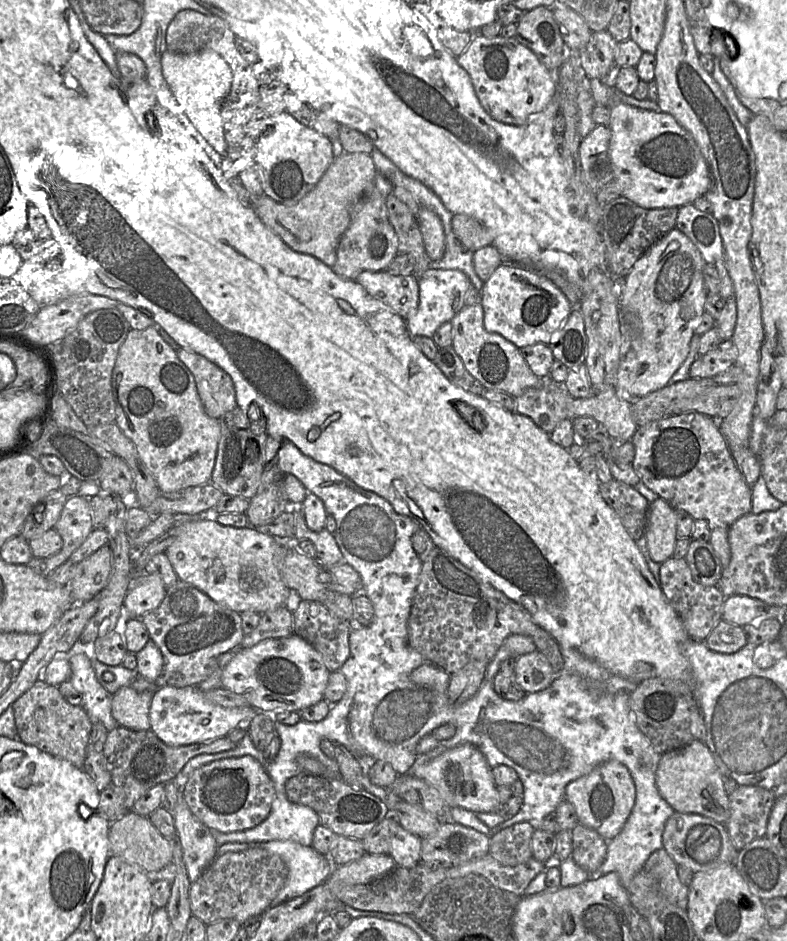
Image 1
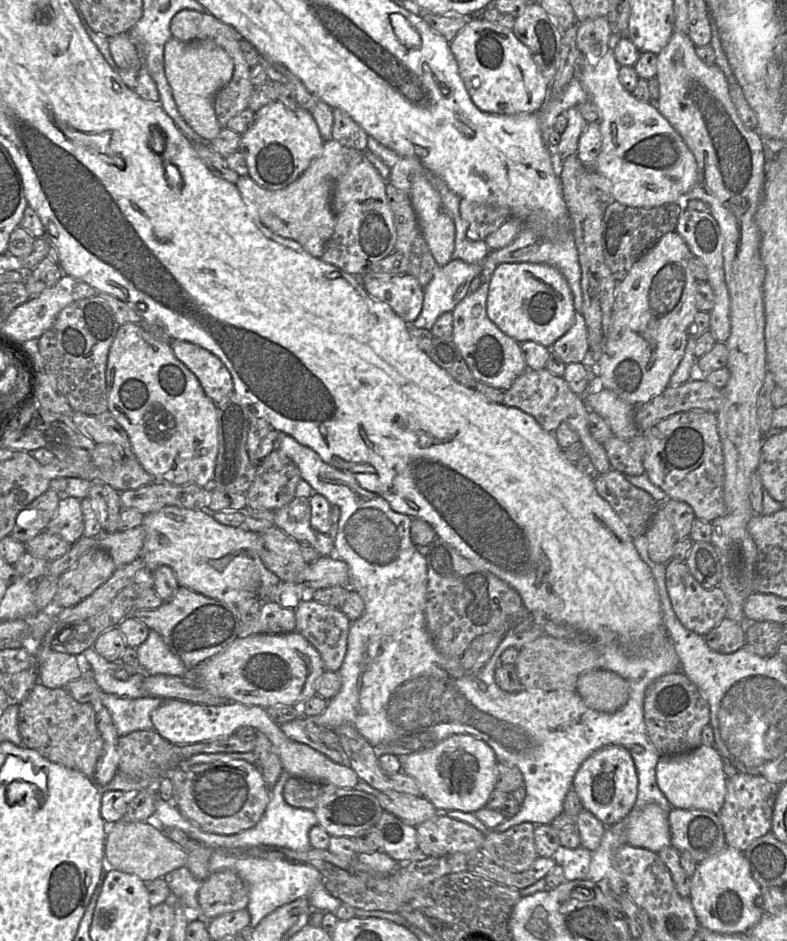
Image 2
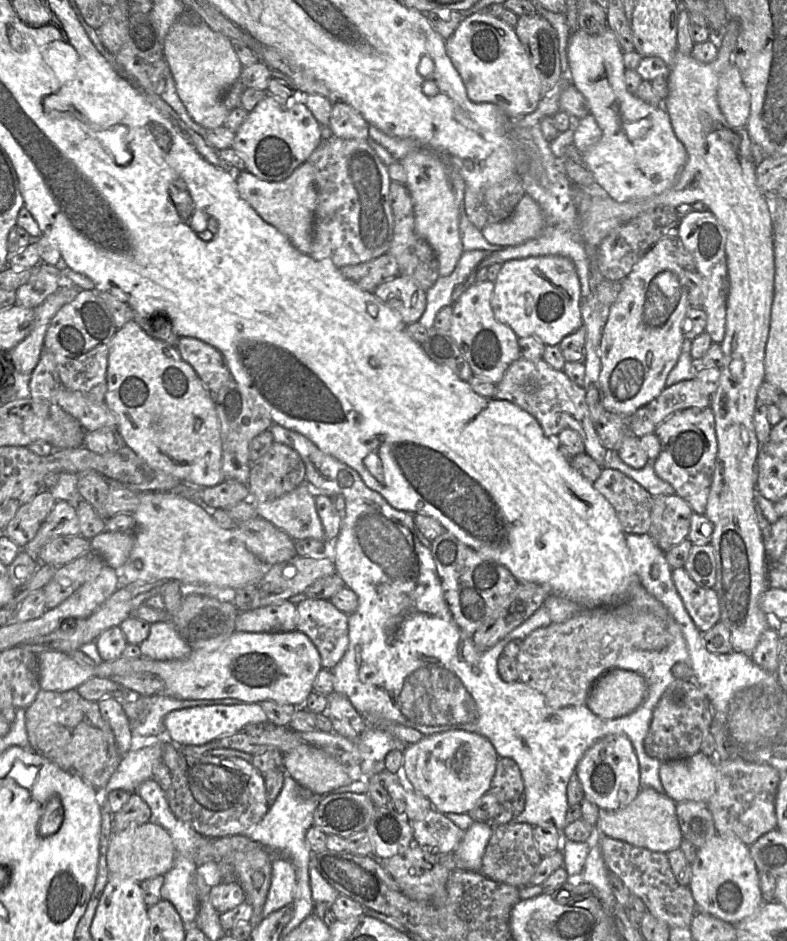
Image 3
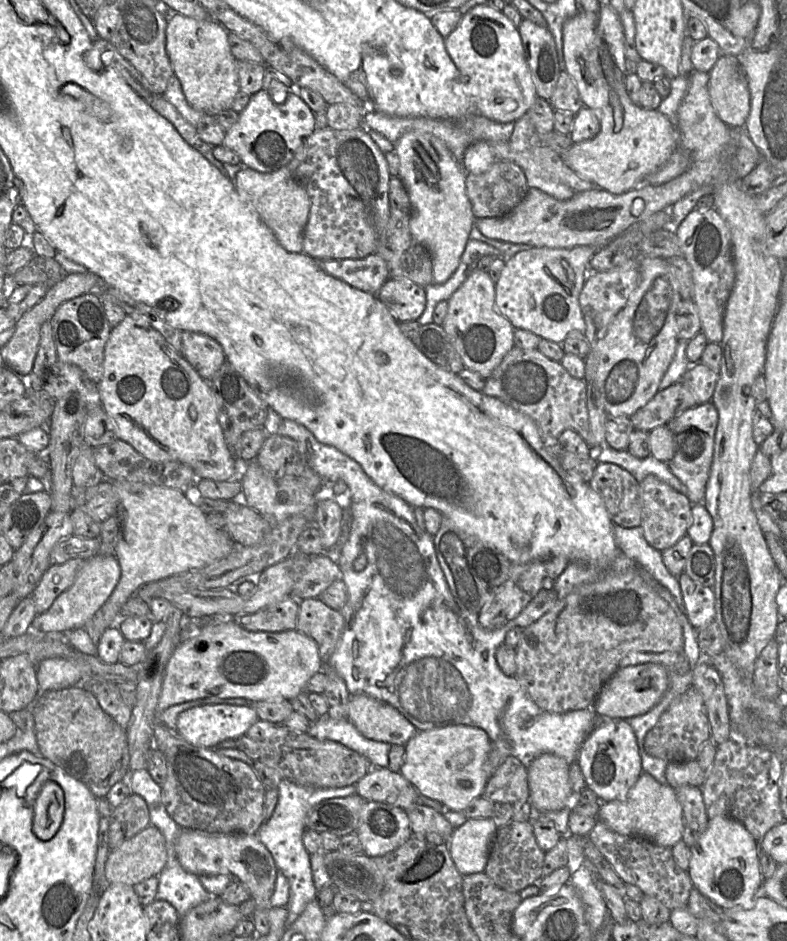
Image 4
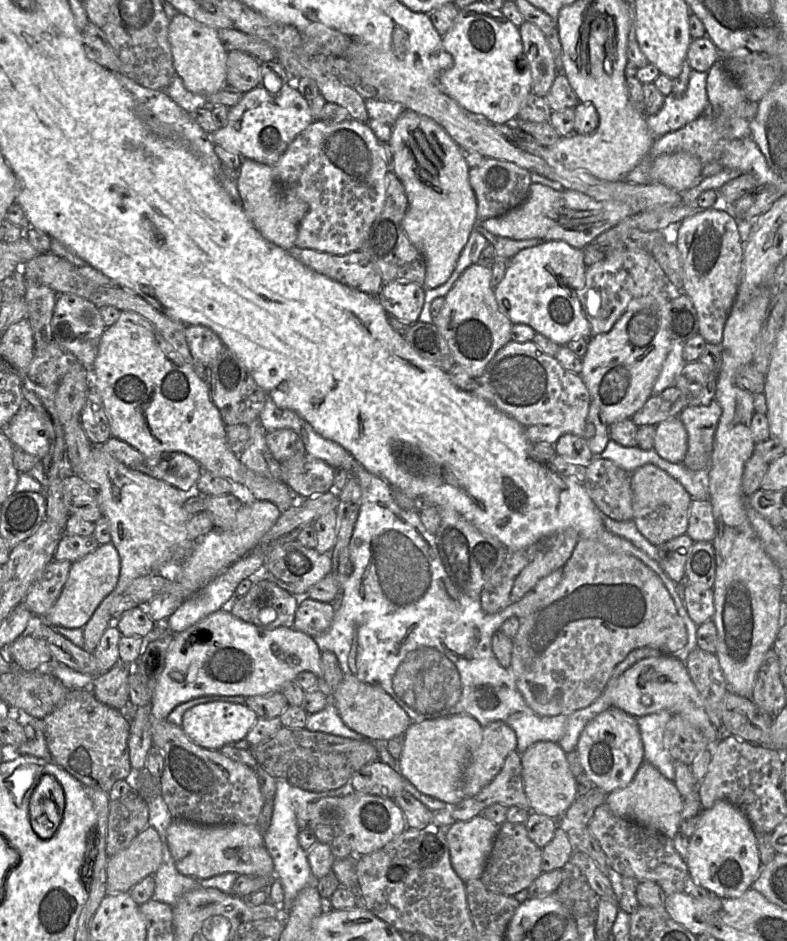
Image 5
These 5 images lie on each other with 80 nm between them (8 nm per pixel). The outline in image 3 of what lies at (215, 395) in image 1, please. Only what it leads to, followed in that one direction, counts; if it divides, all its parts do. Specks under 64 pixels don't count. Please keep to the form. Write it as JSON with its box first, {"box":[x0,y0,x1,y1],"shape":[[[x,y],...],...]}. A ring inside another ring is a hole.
{"box":[176,337,231,393],"shape":[[[179,337],[176,349],[211,393],[218,392],[231,377],[226,359],[214,346],[197,338]]]}

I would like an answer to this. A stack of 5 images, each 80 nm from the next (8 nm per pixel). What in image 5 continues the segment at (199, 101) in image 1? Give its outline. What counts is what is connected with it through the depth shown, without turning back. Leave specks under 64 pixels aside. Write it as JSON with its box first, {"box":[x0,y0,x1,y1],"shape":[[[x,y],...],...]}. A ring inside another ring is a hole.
{"box":[168,13,228,97],"shape":[[[178,13],[170,19],[168,40],[175,74],[182,79],[187,90],[208,97],[227,84],[228,52],[219,39],[217,29]]]}

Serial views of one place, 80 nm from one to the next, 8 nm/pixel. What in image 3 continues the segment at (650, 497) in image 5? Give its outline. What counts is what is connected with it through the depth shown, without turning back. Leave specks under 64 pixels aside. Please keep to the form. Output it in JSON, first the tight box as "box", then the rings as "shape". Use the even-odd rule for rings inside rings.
{"box":[647,494,692,552],"shape":[[[677,494],[654,495],[647,533],[666,552],[687,538],[692,514],[689,503]]]}

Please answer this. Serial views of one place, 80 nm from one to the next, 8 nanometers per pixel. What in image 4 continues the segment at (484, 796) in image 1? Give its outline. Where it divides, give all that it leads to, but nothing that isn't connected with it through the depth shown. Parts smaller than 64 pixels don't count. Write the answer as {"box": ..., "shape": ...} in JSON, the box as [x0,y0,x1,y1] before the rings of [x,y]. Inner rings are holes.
{"box":[400,724,491,811],"shape":[[[456,724],[450,725],[446,727],[436,728],[427,731],[418,731],[405,745],[405,754],[403,764],[400,768],[400,773],[406,778],[406,780],[413,785],[413,787],[423,796],[436,800],[446,806],[449,810],[452,811],[463,811],[469,803],[482,795],[485,786],[488,782],[490,775],[484,770],[484,763],[487,759],[488,752],[491,746],[491,739],[488,734],[479,727],[464,725],[464,724]]]}

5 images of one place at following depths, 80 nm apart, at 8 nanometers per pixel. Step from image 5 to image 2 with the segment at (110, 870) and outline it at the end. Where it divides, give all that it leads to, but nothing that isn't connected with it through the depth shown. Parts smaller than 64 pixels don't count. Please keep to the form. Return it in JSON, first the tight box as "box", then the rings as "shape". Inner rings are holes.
{"box":[105,820,187,882],"shape":[[[120,820],[108,826],[105,841],[105,863],[108,869],[134,874],[147,882],[184,867],[186,862],[187,852],[169,839],[155,820],[140,822]]]}

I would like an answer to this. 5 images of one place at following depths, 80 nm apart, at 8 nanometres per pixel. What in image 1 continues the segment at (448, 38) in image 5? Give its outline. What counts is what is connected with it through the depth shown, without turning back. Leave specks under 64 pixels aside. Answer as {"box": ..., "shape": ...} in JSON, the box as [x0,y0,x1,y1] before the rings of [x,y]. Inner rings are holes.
{"box":[451,35,556,126],"shape":[[[483,35],[473,37],[463,51],[451,51],[457,64],[469,76],[475,94],[482,108],[494,120],[520,126],[527,122],[531,115],[540,113],[550,102],[556,92],[553,76],[527,46],[521,44],[515,37],[486,38]]]}

